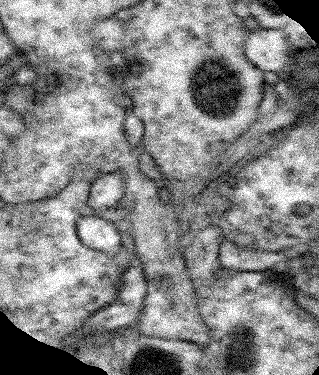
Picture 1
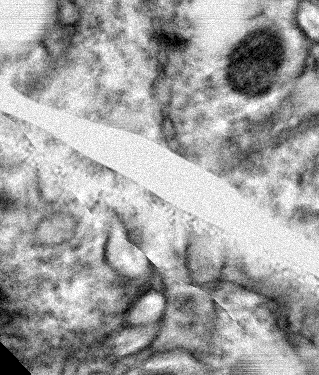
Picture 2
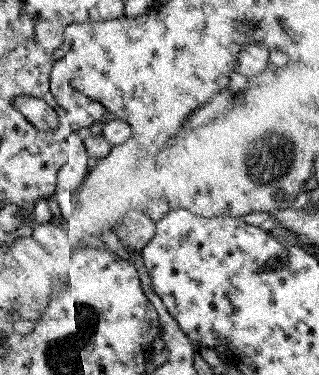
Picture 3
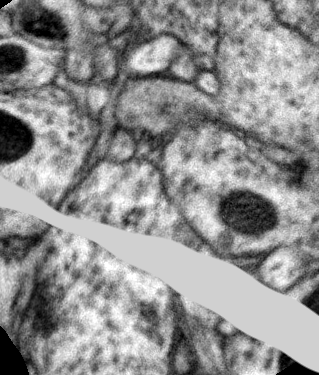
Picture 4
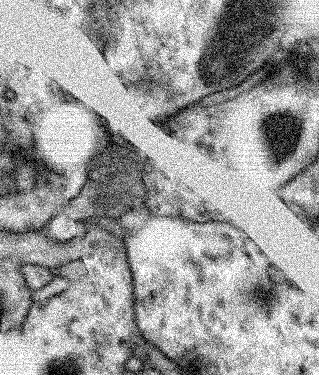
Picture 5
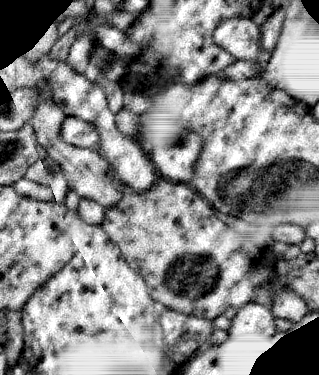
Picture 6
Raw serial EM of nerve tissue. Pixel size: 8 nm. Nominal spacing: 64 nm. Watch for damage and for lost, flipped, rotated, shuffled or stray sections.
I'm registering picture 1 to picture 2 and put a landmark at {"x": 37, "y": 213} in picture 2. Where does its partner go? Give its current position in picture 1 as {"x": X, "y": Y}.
{"x": 4, "y": 211}

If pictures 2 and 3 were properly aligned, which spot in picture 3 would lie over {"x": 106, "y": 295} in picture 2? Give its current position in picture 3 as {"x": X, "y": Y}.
{"x": 39, "y": 198}

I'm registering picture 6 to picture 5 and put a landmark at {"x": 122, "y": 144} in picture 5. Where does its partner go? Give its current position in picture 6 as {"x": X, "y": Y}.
{"x": 143, "y": 155}

